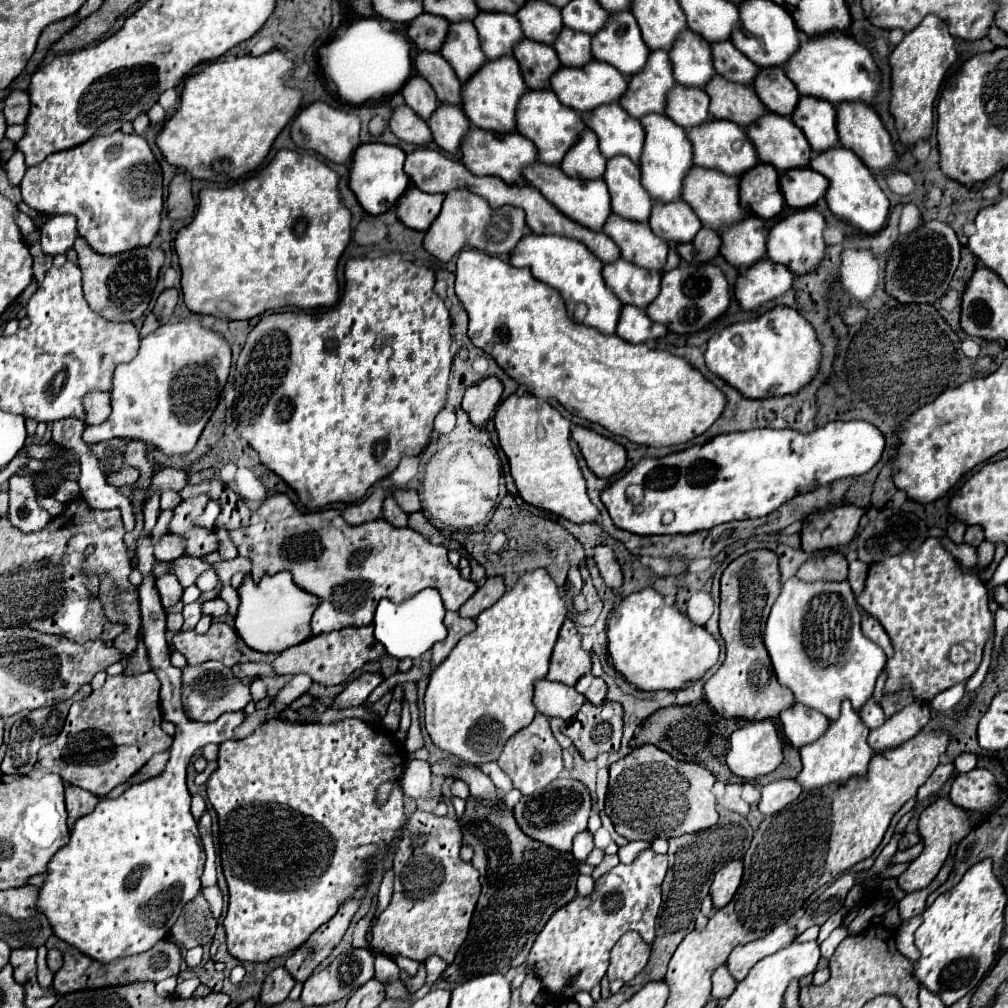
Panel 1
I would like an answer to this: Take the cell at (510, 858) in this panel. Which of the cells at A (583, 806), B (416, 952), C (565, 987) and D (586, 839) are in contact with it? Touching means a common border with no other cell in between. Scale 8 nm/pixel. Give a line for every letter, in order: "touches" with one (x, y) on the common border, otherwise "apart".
A: touches (535, 839)
B: touches (473, 911)
C: touches (543, 927)
D: touches (574, 858)

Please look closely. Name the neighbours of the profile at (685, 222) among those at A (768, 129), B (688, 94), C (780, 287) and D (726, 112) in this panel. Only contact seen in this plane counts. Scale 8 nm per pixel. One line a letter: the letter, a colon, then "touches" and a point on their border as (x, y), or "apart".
A: apart
B: apart
C: apart
D: apart

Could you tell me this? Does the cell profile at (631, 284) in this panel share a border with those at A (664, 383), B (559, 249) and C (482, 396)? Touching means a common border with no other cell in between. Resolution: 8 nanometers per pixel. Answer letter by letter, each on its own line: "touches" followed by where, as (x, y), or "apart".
A: apart
B: touches (609, 287)
C: apart

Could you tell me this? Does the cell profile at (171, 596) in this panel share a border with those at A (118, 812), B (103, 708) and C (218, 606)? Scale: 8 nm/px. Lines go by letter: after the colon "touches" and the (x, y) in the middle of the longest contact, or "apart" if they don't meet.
A: touches (158, 594)
B: apart
C: apart

